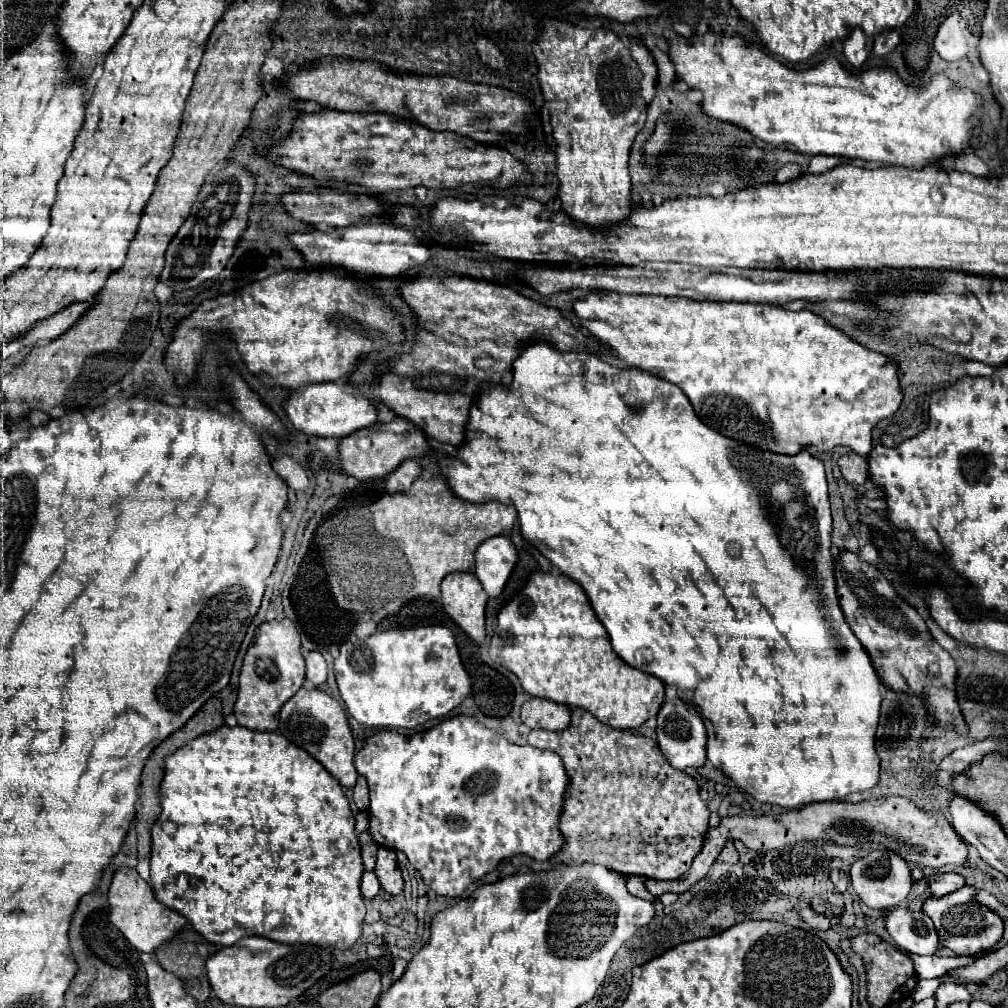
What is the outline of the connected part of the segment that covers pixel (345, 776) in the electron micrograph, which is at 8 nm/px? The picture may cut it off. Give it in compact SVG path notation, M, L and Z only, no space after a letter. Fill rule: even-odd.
M300 688L280 710L280 734L292 740L296 746L312 754L334 778L346 788L354 788L358 772L354 768L354 738L342 706L326 692L312 688Z

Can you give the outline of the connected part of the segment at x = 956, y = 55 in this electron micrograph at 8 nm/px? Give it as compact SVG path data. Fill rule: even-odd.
M946 18L942 22L938 34L936 34L934 50L946 62L962 60L968 54L968 42L964 36L964 26L960 22L952 22L952 18L950 20Z

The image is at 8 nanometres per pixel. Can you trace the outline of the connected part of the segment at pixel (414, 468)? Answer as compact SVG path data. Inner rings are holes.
M404 460L388 478L386 478L386 492L408 492L412 482L422 476L422 466L418 460Z

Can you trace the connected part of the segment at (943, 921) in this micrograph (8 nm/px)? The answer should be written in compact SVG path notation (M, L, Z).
M964 886L956 892L950 892L948 896L942 898L926 898L922 910L932 918L936 930L938 930L938 938L940 944L944 948L950 948L956 956L974 956L978 952L986 952L990 948L994 948L998 944L998 940L1002 938L1002 930L1004 930L1004 922L1002 918L992 912L986 906L980 906L974 900L976 888L972 886Z

